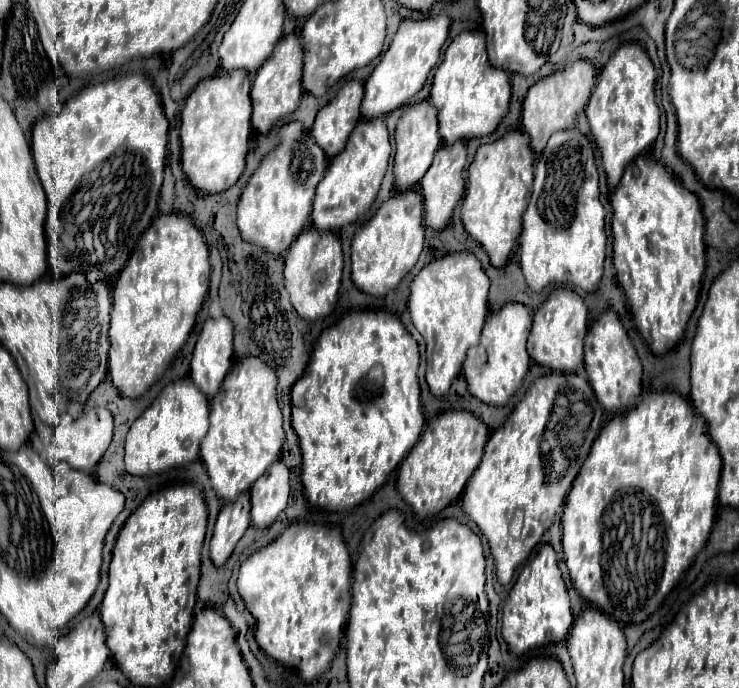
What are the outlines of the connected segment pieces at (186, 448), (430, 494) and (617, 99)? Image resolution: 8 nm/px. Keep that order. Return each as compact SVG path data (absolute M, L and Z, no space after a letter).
M190 376L176 380L154 398L154 402L138 416L126 436L126 472L134 476L150 476L166 472L174 466L186 466L198 458L200 440L208 432L208 398Z
M448 410L428 422L418 444L398 468L398 492L418 518L434 516L454 502L478 468L488 440L488 426L466 410Z
M620 44L610 56L606 66L598 76L598 84L586 104L586 116L590 122L590 132L602 154L602 166L608 174L610 186L620 182L624 166L634 160L636 154L646 152L660 130L660 110L656 106L654 94L656 70L648 52L640 44Z

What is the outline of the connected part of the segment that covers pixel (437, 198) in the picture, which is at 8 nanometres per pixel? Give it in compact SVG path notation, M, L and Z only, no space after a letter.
M456 140L452 146L442 144L438 148L432 166L428 168L428 172L420 180L420 190L424 196L426 226L430 226L434 230L442 230L448 224L452 210L456 208L458 200L464 196L464 176L462 176L464 166L466 166L466 144L464 144L464 140Z

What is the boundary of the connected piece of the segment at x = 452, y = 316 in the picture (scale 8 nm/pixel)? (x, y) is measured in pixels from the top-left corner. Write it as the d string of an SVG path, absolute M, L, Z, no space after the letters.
M464 250L432 260L410 284L410 316L416 330L426 342L428 372L426 382L434 396L444 396L452 380L460 374L468 348L480 340L480 332L488 314L490 280L480 260Z

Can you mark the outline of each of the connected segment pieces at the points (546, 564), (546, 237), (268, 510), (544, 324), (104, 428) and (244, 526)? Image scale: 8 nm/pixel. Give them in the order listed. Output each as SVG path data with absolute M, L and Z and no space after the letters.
M542 544L536 556L520 572L502 608L502 638L512 652L524 654L530 648L564 640L572 622L574 616L570 610L570 598L558 570L556 552L550 544Z
M578 130L554 132L534 162L534 184L528 208L522 216L520 268L530 290L540 292L548 284L576 286L594 292L604 270L606 222L598 200L598 170L594 150Z
M276 460L250 488L254 526L270 526L290 498L290 468Z
M556 288L548 300L536 310L532 332L528 336L528 354L534 362L556 370L556 372L574 372L584 358L582 342L588 330L588 308L584 300L566 288Z
M94 406L94 408L86 410L76 420L67 420L67 413L64 413L61 415L60 423L56 426L54 442L46 450L46 458L50 462L66 462L66 464L74 466L76 470L90 472L90 470L94 470L98 460L106 452L106 448L112 440L112 428L114 428L112 414L102 406Z
M242 492L234 502L222 506L214 536L210 540L210 558L216 566L222 566L232 554L234 546L250 526L250 500L248 492Z

